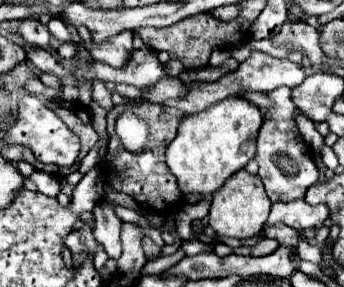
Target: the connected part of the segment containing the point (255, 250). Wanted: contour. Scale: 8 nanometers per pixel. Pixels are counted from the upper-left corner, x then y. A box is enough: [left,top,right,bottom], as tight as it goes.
[234,237,278,257]

